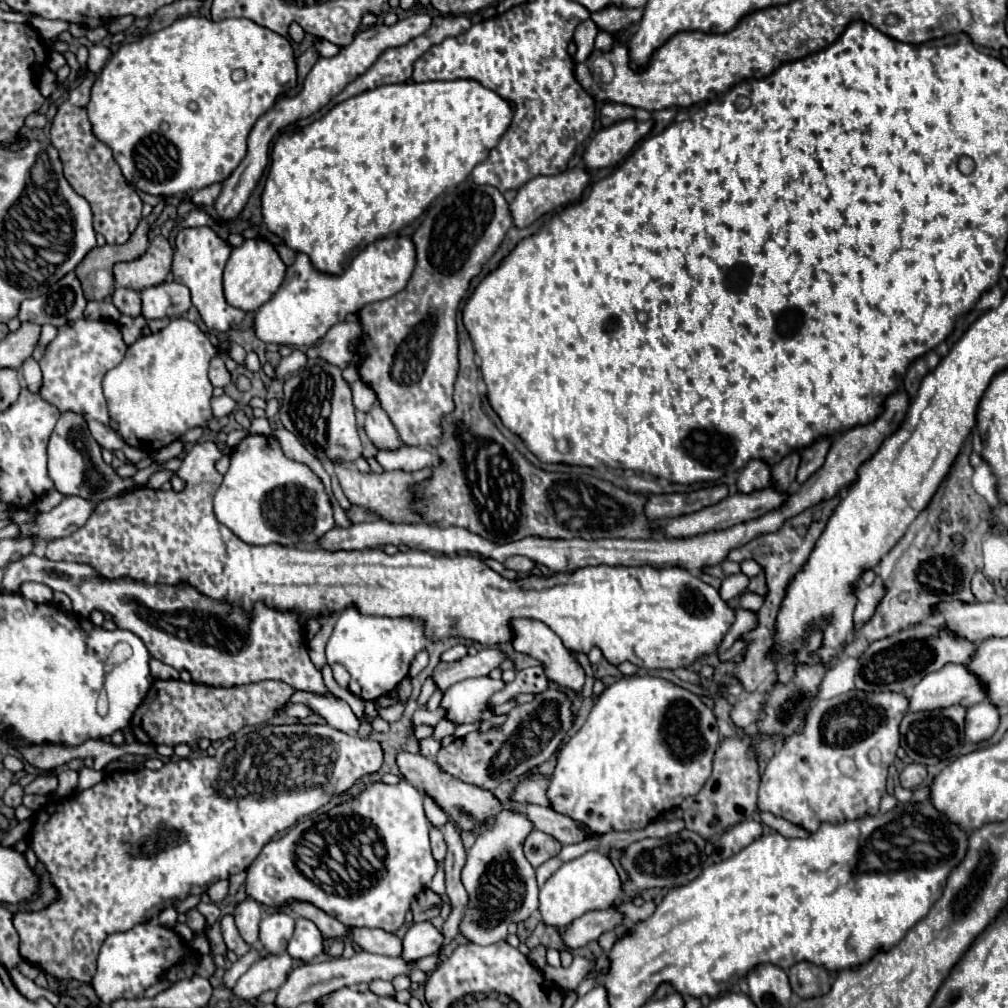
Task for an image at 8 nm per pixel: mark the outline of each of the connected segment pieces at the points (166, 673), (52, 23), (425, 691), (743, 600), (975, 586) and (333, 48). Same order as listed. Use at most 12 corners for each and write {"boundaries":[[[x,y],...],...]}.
{"boundaries":[[[151,660],[155,678],[177,680],[179,672],[159,660]],[[30,16],[27,24],[41,38],[57,38],[67,30],[65,20]],[[428,677],[421,689],[418,705],[425,706],[435,692],[432,677]],[[745,592],[739,598],[739,608],[757,612],[763,596]],[[981,572],[971,580],[977,602],[995,600],[991,582]],[[315,40],[325,58],[339,54],[339,46],[329,40]]]}

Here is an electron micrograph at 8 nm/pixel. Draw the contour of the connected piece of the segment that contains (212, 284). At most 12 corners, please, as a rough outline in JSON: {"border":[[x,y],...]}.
{"border":[[211,228],[177,234],[175,282],[209,330],[235,328],[245,312],[223,296],[231,254]]}

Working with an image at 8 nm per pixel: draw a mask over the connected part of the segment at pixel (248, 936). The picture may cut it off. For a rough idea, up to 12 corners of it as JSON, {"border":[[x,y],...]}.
{"border":[[245,900],[235,908],[235,924],[247,944],[257,944],[261,906]]}

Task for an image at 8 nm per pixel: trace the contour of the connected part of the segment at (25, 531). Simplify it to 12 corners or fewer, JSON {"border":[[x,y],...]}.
{"border":[[67,496],[47,514],[15,510],[19,538],[51,542],[81,528],[93,504]]}

